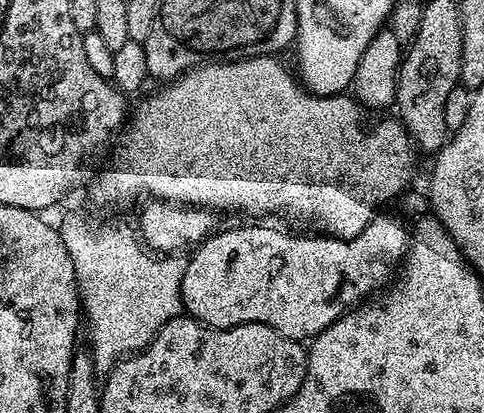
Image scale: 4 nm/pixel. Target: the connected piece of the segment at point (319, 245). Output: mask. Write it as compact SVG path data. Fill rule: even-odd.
M387 212L376 216L357 237L314 237L294 238L271 226L235 226L220 234L212 233L190 255L181 284L183 310L195 321L217 330L256 322L281 332L281 336L310 340L352 307L384 289L402 263L410 242L408 230Z

